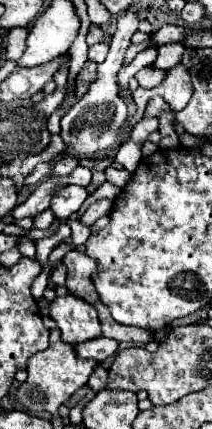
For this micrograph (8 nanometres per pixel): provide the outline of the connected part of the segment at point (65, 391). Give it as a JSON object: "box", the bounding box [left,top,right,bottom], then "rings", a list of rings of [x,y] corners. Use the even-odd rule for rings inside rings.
{"box":[17,329,97,413],"rings":[[[59,329],[51,331],[49,337],[49,347],[45,351],[35,353],[35,357],[29,359],[29,367],[27,367],[27,381],[21,383],[21,387],[17,389],[17,401],[33,413],[41,413],[41,411],[59,411],[59,407],[83,385],[87,385],[87,379],[93,371],[93,367],[97,365],[95,359],[79,359],[75,357],[75,351],[69,343],[61,341],[61,333]]]}

